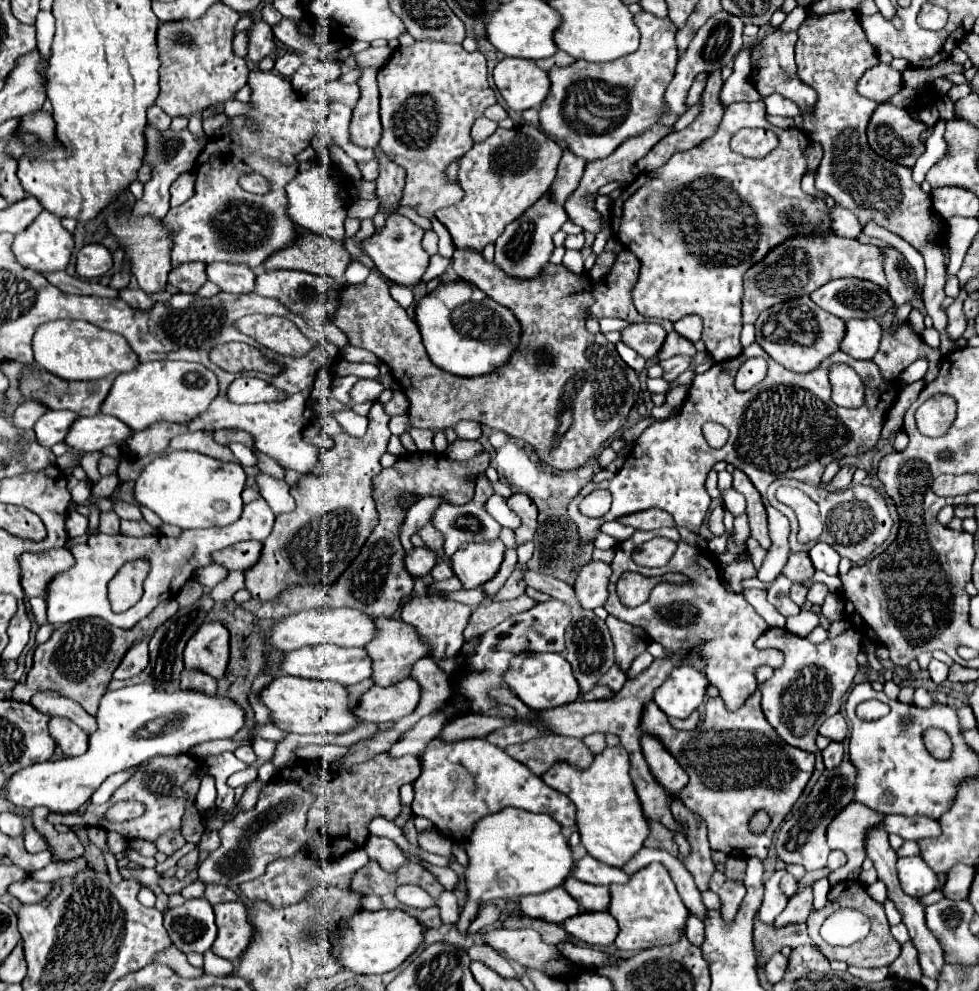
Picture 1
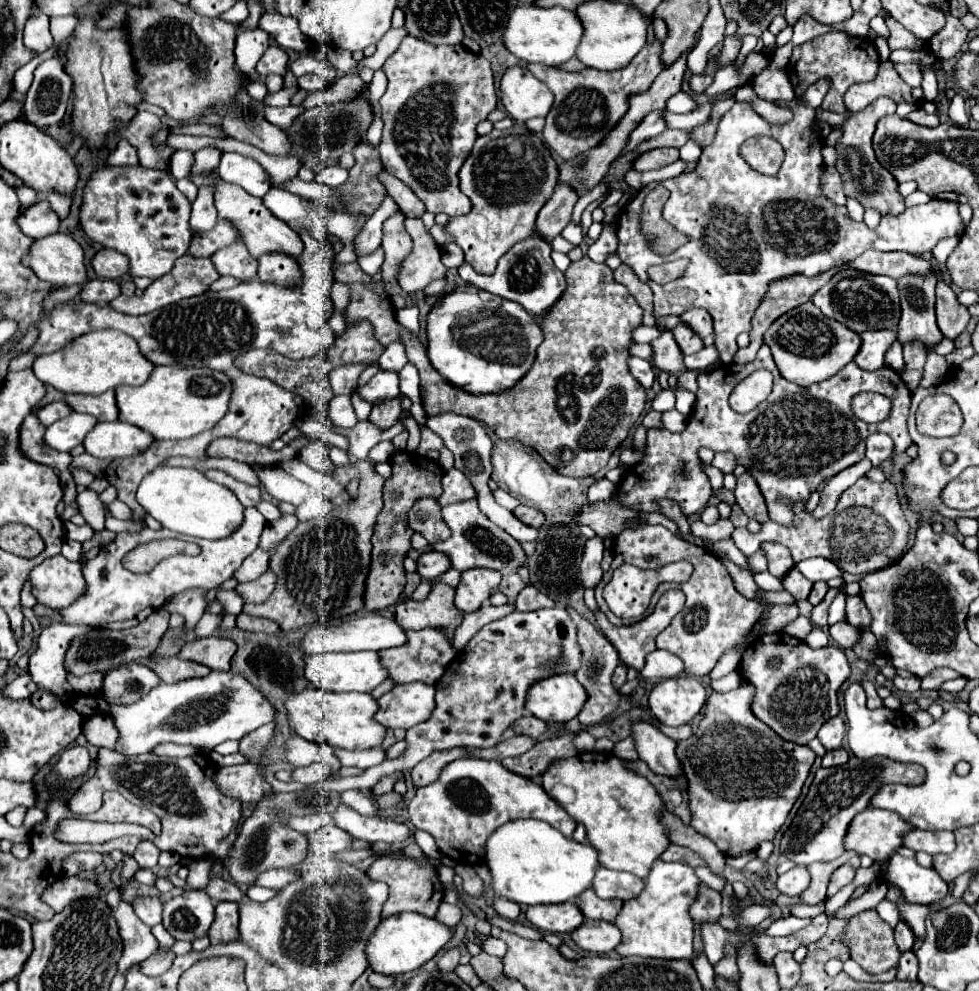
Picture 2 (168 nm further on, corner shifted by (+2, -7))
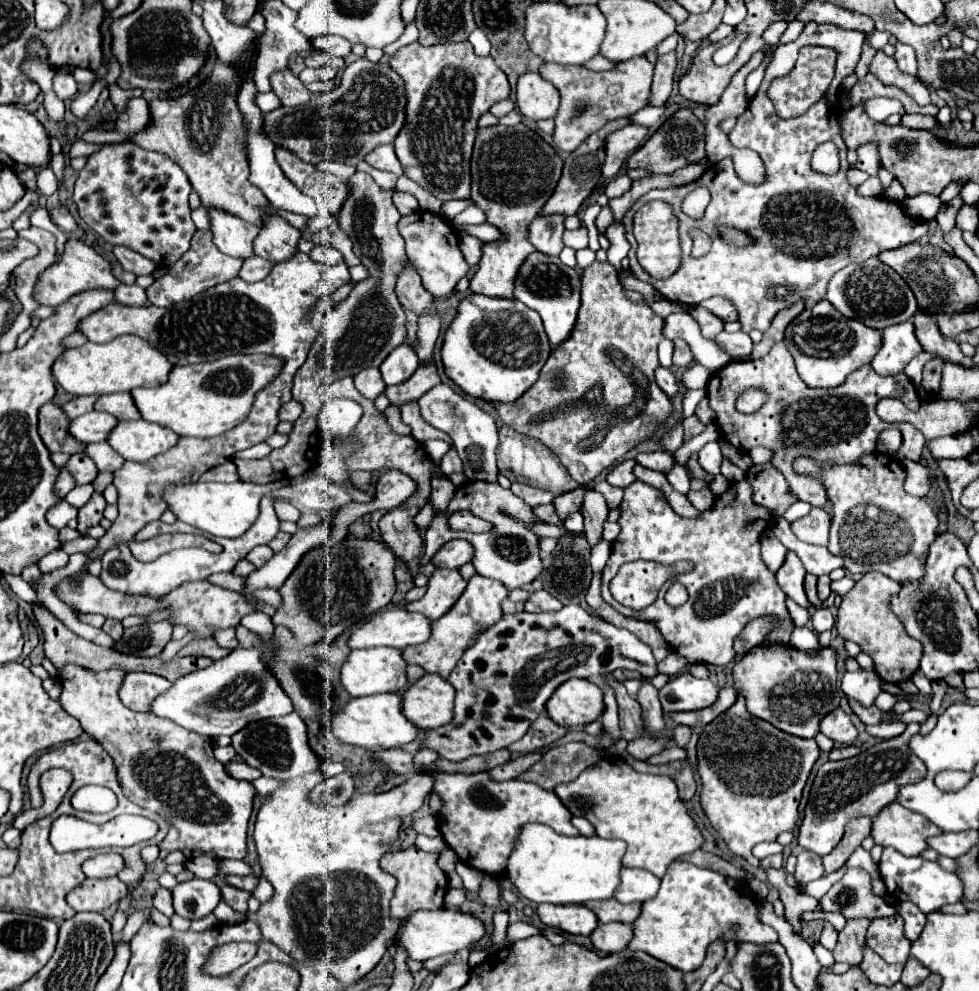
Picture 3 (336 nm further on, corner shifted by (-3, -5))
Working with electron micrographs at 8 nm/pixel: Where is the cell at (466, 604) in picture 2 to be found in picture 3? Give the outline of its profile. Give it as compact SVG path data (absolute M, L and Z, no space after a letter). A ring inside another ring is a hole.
M474 575L468 581L468 587L464 589L462 597L456 601L456 605L438 621L434 621L434 629L430 635L430 641L414 647L406 647L402 651L402 657L406 657L408 665L420 665L426 673L438 673L442 679L446 679L452 669L456 667L462 653L476 641L478 633L488 629L488 625L494 625L502 617L500 601L508 595L506 585L494 579L486 579L480 575Z

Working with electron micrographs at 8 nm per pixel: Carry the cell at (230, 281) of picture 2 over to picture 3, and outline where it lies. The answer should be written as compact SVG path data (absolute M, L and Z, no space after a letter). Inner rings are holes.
M254 255L254 257L250 257L250 259L244 261L238 277L240 277L240 279L246 279L248 283L254 283L254 281L260 281L260 279L268 277L268 273L270 273L272 267L274 267L274 265L272 265L270 261Z

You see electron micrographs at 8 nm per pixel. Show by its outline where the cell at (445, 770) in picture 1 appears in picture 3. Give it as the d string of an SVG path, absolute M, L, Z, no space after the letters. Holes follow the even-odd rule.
M438 773L432 793L442 801L438 827L446 845L460 857L460 861L488 875L506 877L506 861L516 833L524 823L544 823L556 829L556 833L578 835L578 829L570 823L570 811L556 793L534 783L522 783L518 779L494 781L488 773Z

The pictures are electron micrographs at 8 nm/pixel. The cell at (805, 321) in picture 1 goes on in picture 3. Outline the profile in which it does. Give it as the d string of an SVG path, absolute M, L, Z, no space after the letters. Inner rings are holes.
M822 299L790 321L784 333L784 345L790 349L798 375L806 385L836 387L848 377L848 373L872 361L882 345L882 335L880 331L862 325L860 321L842 317L842 313L838 313L826 299Z

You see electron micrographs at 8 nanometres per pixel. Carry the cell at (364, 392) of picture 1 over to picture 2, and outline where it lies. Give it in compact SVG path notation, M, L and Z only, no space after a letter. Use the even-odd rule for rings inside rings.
M381 369L365 387L359 389L359 393L369 403L379 403L379 401L393 399L393 397L399 395L399 373Z

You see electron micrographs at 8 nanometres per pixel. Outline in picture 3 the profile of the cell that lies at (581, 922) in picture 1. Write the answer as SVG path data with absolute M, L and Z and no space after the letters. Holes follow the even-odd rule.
M606 923L598 925L594 933L590 933L590 941L598 951L604 953L618 953L626 949L632 939L632 925L630 923Z

